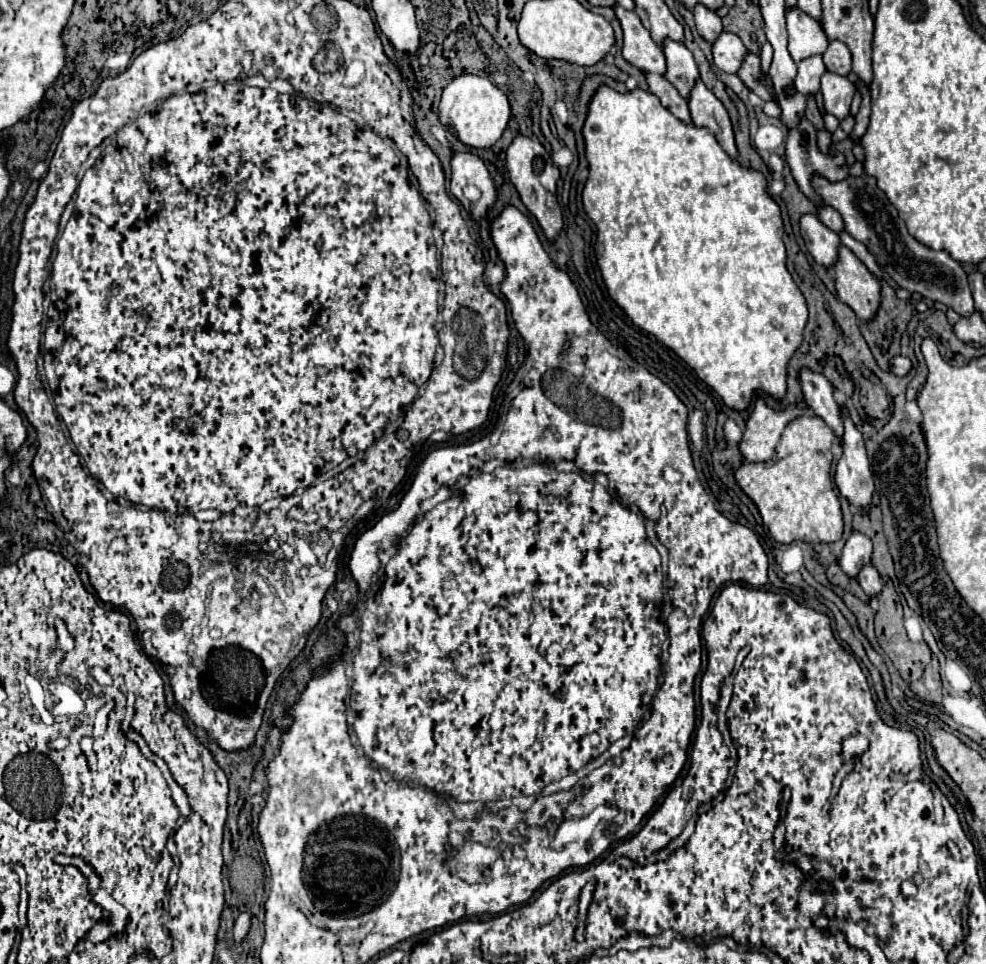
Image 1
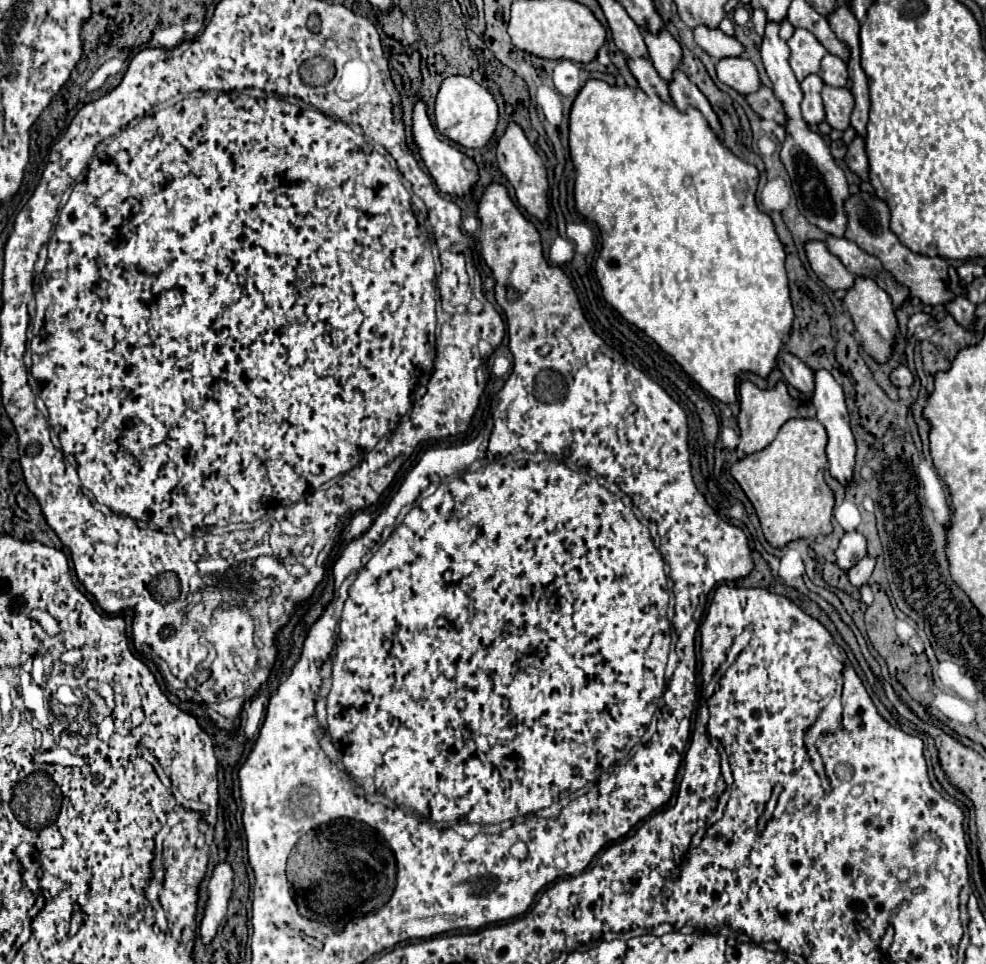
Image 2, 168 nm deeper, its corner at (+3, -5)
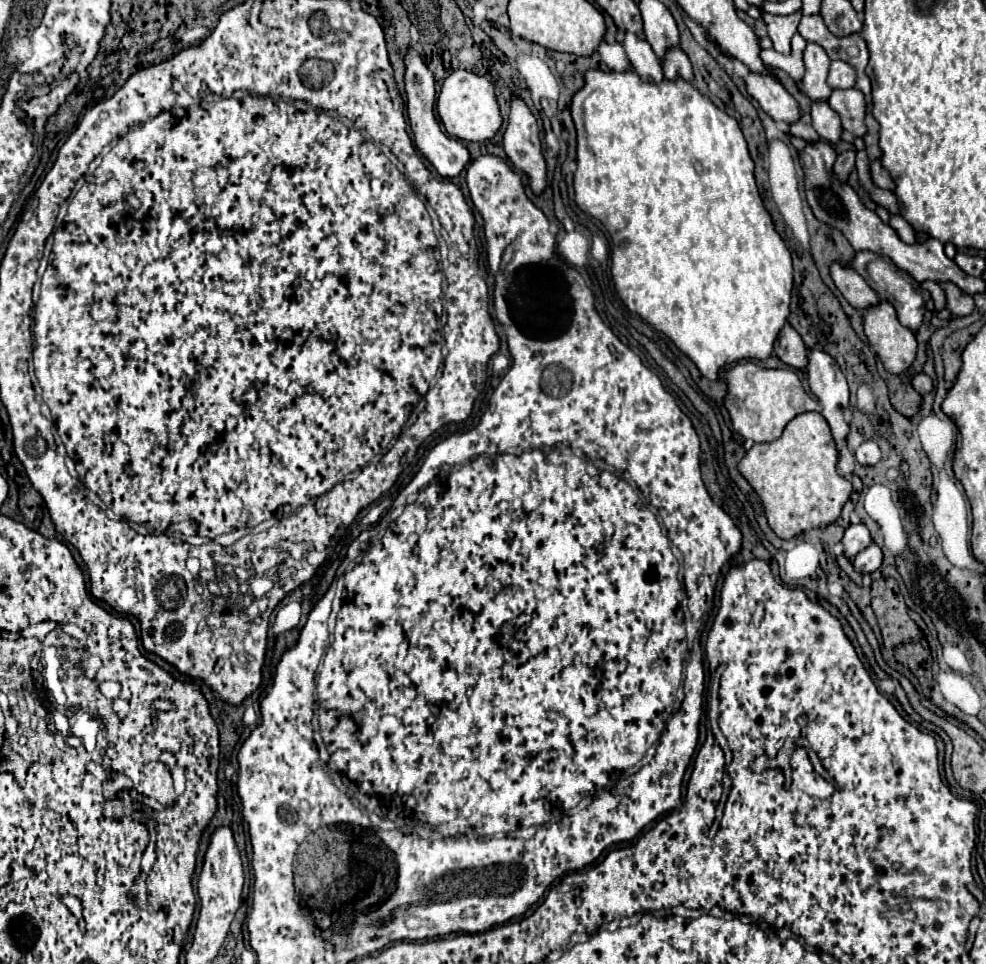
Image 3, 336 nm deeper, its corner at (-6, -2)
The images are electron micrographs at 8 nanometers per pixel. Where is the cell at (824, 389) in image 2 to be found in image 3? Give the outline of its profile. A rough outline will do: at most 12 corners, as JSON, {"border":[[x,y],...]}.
{"border":[[808,353],[810,391],[822,403],[836,449],[850,425],[850,389],[838,363]]}

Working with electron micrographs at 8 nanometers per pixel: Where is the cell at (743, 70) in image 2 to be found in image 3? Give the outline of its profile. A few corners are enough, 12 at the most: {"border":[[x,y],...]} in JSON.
{"border":[[750,71],[752,95],[774,121],[800,117],[796,99],[774,75]]}

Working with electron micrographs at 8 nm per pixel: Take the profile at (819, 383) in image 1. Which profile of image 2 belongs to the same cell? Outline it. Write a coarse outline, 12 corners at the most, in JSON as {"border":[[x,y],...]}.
{"border":[[781,350],[777,366],[791,386],[813,392],[813,370]]}

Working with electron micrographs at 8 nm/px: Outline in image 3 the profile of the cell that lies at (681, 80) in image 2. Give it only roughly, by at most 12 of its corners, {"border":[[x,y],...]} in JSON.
{"border":[[676,47],[666,53],[664,77],[694,81],[686,53]]}

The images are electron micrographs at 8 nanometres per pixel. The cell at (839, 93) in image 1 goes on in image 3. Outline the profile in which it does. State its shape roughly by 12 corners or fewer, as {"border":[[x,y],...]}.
{"border":[[834,89],[828,105],[842,127],[856,137],[866,133],[864,93]]}

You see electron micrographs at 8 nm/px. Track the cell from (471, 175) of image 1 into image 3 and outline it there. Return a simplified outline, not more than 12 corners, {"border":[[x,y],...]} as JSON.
{"border":[[408,53],[406,105],[414,143],[440,177],[458,177],[468,149],[434,115],[434,79]]}

